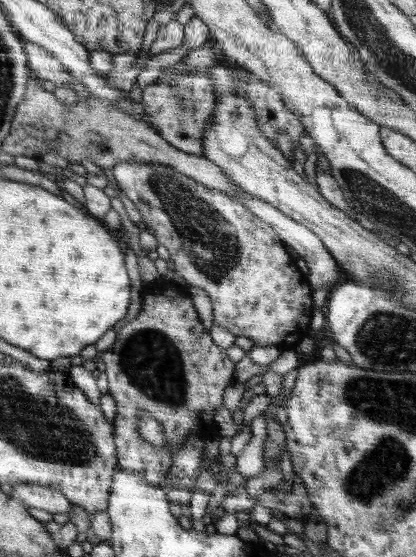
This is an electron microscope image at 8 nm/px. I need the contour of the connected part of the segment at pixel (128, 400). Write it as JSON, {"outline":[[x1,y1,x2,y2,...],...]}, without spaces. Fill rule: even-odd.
{"outline":[[164,289,160,293,151,293,152,297,144,297,141,312,132,321,117,329,116,340,106,351,98,356,106,366,109,383,109,394,116,404,115,446,118,448,119,468,126,472,135,472,152,485,160,485,164,474,172,466,172,454,179,452,184,440,190,436,205,436,200,428,202,421,212,417,214,409,223,403,226,387,236,382,235,363,227,356,227,350,219,348,212,341,209,331,206,331,198,318,191,298,168,299],[148,412,161,423,167,443,163,447,154,447,142,438,138,431,139,415]]}

